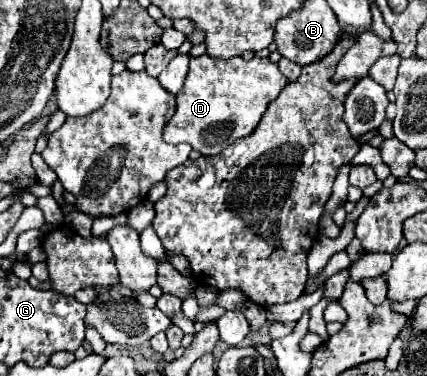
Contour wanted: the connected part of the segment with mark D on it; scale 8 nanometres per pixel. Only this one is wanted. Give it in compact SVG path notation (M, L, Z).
M192 57L184 87L176 95L176 111L164 125L162 139L166 143L188 143L194 151L206 157L218 155L224 147L232 145L240 137L250 135L256 129L270 101L278 97L284 85L286 77L270 59L254 57L244 61L242 57Z

